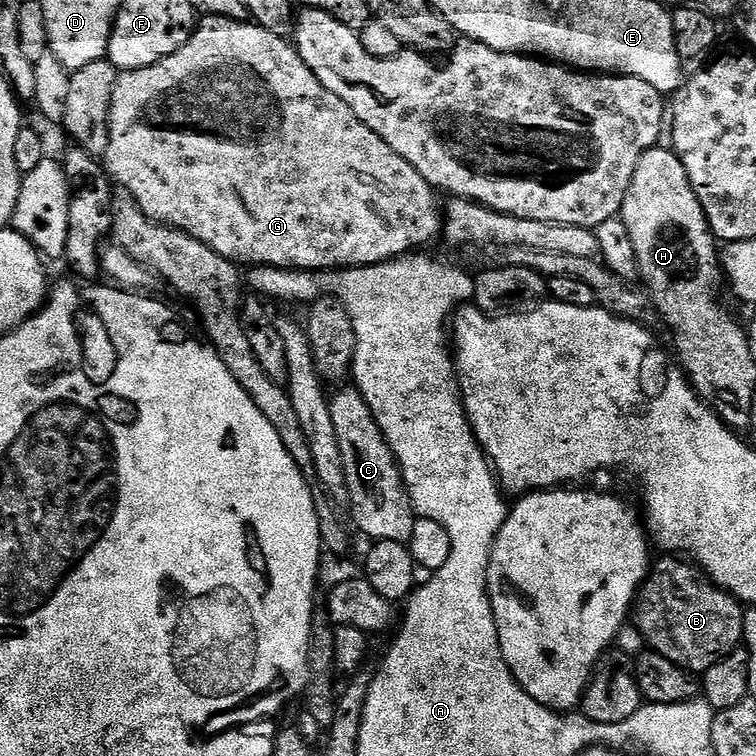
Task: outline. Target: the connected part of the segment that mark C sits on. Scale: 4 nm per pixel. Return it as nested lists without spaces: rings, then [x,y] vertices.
[[[354,386],[340,388],[336,393],[331,393],[328,401],[330,418],[334,421],[334,434],[338,434],[338,450],[342,454],[344,467],[344,487],[347,499],[352,499],[352,520],[360,527],[364,536],[369,536],[369,541],[393,540],[399,544],[407,544],[410,534],[414,534],[414,522],[417,520],[416,511],[412,509],[412,500],[404,486],[404,479],[400,473],[400,465],[396,462],[396,455],[384,440],[380,427],[374,422],[370,408]]]

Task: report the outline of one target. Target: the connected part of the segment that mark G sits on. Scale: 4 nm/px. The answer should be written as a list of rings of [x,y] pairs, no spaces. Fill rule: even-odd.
[[[205,16],[197,23],[196,29],[192,31],[192,37],[181,48],[174,50],[174,54],[163,56],[161,60],[154,62],[154,66],[146,66],[145,68],[130,70],[129,72],[120,72],[116,77],[116,85],[112,91],[112,101],[109,104],[108,145],[102,157],[102,165],[111,183],[117,189],[123,190],[127,195],[131,196],[133,202],[142,210],[142,214],[146,214],[158,224],[167,224],[169,228],[177,228],[186,234],[190,234],[195,240],[205,244],[207,248],[213,248],[223,260],[233,261],[240,266],[294,268],[297,270],[363,268],[366,264],[380,264],[383,260],[394,260],[397,256],[403,256],[411,253],[413,250],[423,249],[420,248],[423,244],[430,243],[435,236],[437,239],[438,233],[442,228],[442,212],[438,204],[436,208],[437,193],[432,185],[426,182],[426,178],[422,178],[422,174],[418,174],[418,170],[414,170],[414,166],[410,166],[410,162],[406,162],[406,158],[402,158],[394,150],[390,150],[390,146],[386,146],[383,138],[378,134],[374,134],[374,130],[370,130],[364,125],[350,110],[350,106],[346,106],[346,102],[342,102],[342,98],[338,98],[338,94],[326,90],[326,86],[322,86],[322,82],[318,82],[318,78],[314,78],[310,66],[306,66],[306,62],[302,62],[302,58],[296,53],[295,47],[285,37],[274,34],[270,30],[266,30],[262,26],[258,26],[248,20],[231,20],[230,18]]]

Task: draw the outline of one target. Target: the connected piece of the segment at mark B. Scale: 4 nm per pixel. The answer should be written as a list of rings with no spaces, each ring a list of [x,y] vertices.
[[[664,558],[657,568],[655,565],[654,570],[649,571],[647,580],[640,585],[634,601],[634,625],[641,632],[645,645],[693,674],[703,674],[714,666],[714,662],[722,662],[722,658],[741,647],[744,614],[740,601],[709,582],[699,568],[684,558]]]

